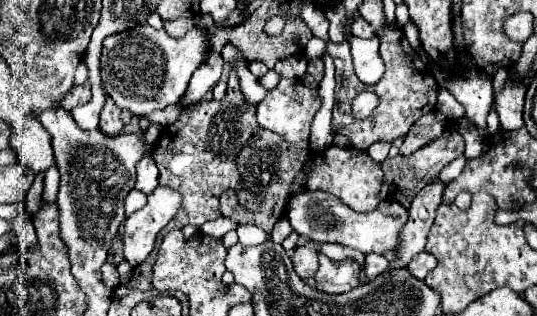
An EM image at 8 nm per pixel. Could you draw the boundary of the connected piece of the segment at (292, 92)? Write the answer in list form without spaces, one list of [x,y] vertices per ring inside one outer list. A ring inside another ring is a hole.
[[[291,77],[291,79],[281,79],[279,85],[267,93],[267,97],[257,105],[257,121],[263,129],[269,129],[289,143],[309,143],[311,137],[311,121],[315,113],[321,109],[321,95],[319,89],[317,93],[311,91],[309,87],[303,85],[301,79]]]

